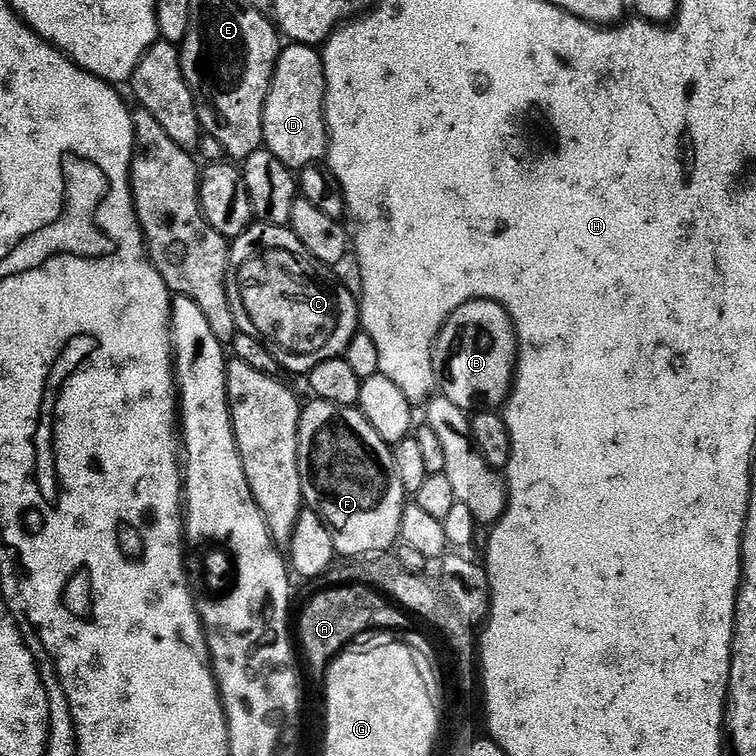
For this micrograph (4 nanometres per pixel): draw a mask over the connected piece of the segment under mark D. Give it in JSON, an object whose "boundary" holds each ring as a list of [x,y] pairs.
{"boundary":[[[289,43],[276,60],[276,69],[272,75],[272,85],[268,91],[266,106],[264,107],[264,142],[267,151],[274,153],[286,167],[293,170],[308,168],[311,164],[320,164],[328,155],[328,124],[324,121],[324,57],[311,44]]]}

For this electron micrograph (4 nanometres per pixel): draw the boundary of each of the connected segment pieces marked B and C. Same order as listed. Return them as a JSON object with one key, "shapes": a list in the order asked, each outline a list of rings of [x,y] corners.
{"shapes":[[[[468,300],[458,306],[458,310],[448,314],[448,320],[436,337],[430,368],[436,371],[436,380],[440,383],[439,395],[450,398],[454,406],[465,410],[496,410],[507,401],[511,393],[517,359],[516,328],[506,309],[492,300]]],[[[253,223],[252,227],[246,229],[243,234],[231,241],[228,249],[228,266],[226,290],[230,298],[230,310],[234,314],[236,331],[242,334],[250,334],[250,338],[258,338],[258,342],[262,342],[262,346],[266,346],[266,350],[270,350],[270,354],[274,354],[274,358],[285,373],[300,372],[300,374],[306,374],[310,370],[314,370],[314,366],[318,366],[318,362],[339,360],[343,357],[344,351],[348,349],[350,342],[361,327],[360,305],[357,297],[350,290],[346,290],[346,286],[342,286],[336,281],[336,273],[329,265],[318,262],[318,258],[314,258],[314,254],[310,254],[310,250],[306,250],[306,246],[302,246],[302,242],[298,242],[298,238],[293,234],[291,227],[278,224]]]]}

